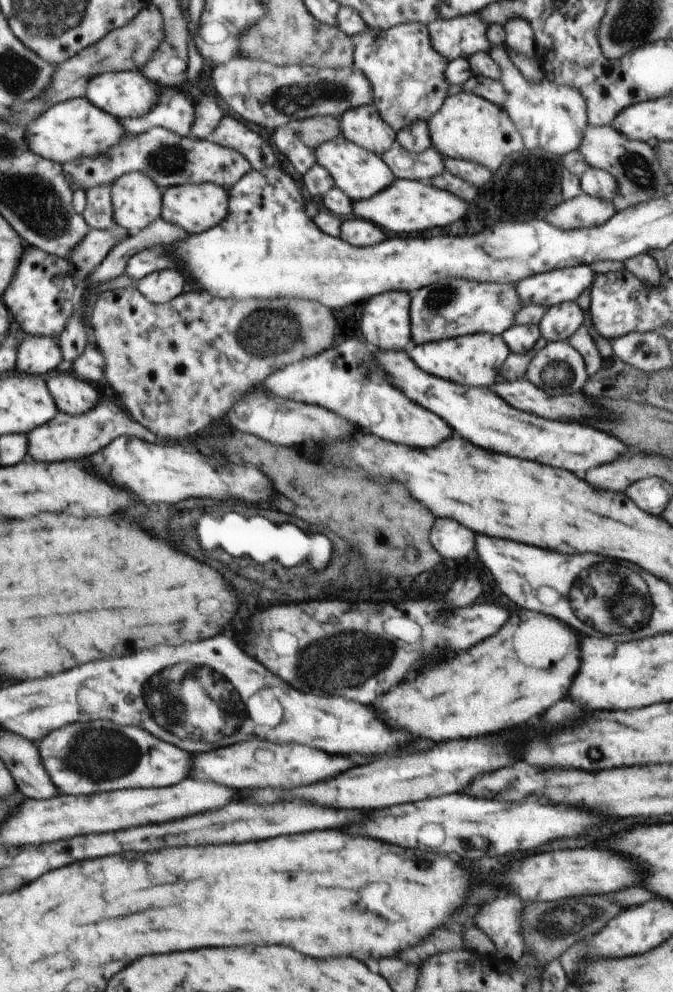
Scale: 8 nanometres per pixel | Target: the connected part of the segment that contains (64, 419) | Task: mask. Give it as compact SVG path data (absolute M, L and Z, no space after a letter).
M100 400L98 406L90 408L84 414L70 415L59 412L55 419L28 433L27 455L28 458L43 463L76 460L102 450L112 440L122 436L132 436L139 438L139 440L154 442L154 444L158 440L158 436L154 432L150 432L148 428L144 428L137 421L131 420L124 410L116 406L114 402Z

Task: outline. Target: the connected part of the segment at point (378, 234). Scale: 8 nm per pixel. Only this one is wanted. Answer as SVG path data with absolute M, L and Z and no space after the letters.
M363 219L346 220L340 226L340 239L356 247L370 247L387 240L389 234Z

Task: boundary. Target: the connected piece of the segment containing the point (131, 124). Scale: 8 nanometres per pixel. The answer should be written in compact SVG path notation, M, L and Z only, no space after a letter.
M160 85L158 104L148 114L138 116L138 118L119 118L124 132L141 134L142 132L148 131L148 128L161 127L176 133L179 137L188 137L196 120L196 102L192 102L186 98L182 87L179 90L175 89L176 87Z

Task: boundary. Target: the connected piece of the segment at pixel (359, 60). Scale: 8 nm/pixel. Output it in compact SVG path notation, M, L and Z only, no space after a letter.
M416 21L392 26L388 30L377 30L367 27L364 32L354 34L353 42L353 68L360 70L372 86L373 106L378 110L382 120L395 129L395 132L418 122L428 121L432 114L438 112L438 108L444 104L449 96L450 84L444 78L444 70L448 66L448 60L441 56L430 43L428 28Z

